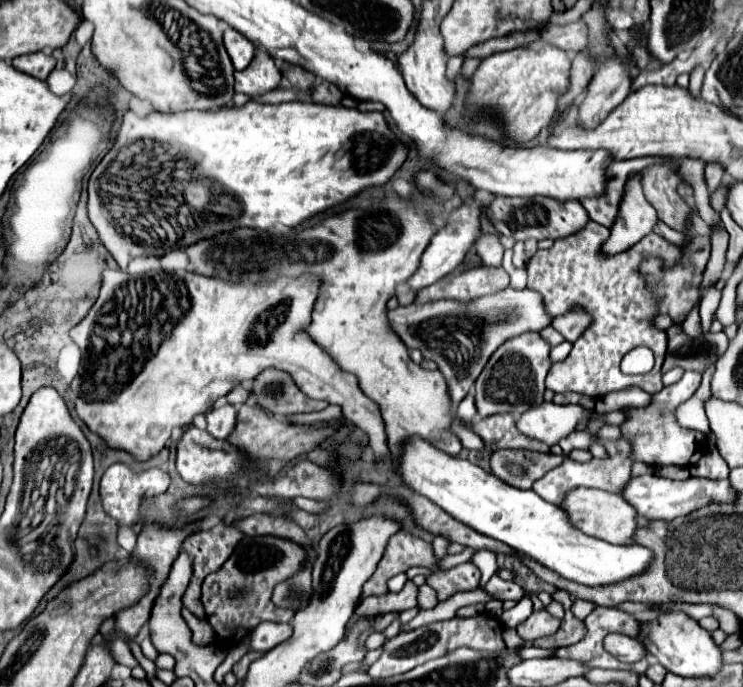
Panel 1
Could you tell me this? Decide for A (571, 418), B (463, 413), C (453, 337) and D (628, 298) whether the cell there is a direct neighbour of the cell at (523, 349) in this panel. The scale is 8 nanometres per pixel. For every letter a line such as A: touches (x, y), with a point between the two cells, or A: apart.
A: touches (529, 408)
B: touches (474, 401)
C: touches (497, 348)
D: touches (546, 376)

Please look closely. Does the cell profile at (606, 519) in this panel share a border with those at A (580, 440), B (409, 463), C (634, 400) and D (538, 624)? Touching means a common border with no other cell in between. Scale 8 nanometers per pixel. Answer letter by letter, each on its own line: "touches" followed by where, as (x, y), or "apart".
A: apart
B: touches (591, 534)
C: apart
D: apart

